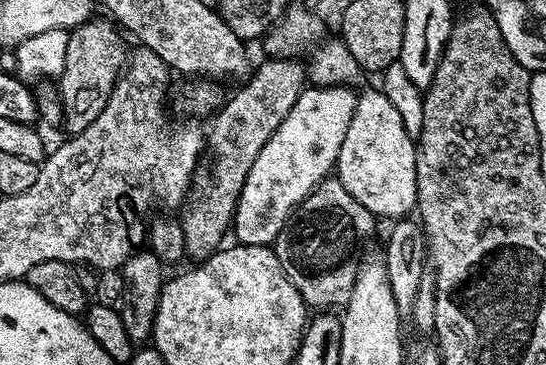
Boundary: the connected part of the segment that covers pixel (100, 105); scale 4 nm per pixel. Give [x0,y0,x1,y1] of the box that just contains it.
[57,19,128,134]

